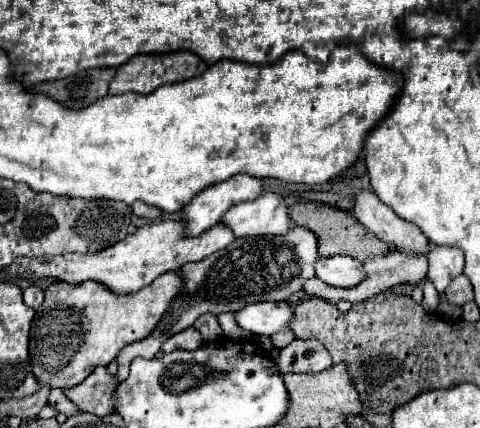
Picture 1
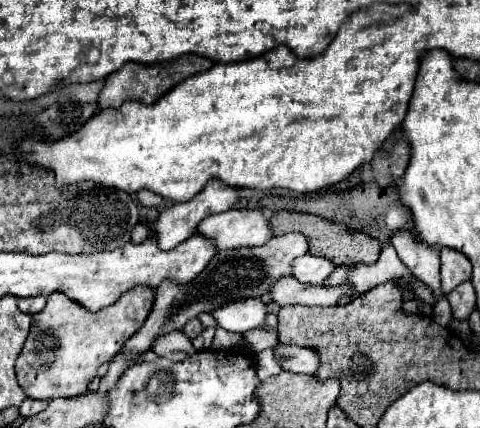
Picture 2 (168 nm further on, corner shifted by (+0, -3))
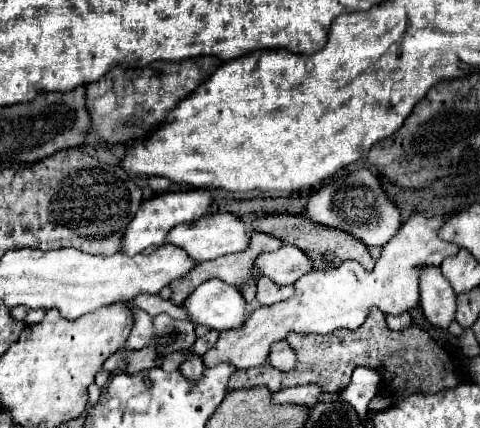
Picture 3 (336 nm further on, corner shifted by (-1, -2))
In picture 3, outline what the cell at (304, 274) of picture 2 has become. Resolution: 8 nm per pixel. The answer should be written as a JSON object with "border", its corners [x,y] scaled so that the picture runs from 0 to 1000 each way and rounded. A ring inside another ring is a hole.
{"border":[[[610,572],[544,596],[531,619],[540,624],[544,643],[569,652],[577,666],[610,666],[627,643],[652,633],[652,605]]]}

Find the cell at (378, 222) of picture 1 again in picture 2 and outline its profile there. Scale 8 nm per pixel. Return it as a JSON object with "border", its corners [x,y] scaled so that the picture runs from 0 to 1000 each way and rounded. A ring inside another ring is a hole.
{"border":[[[829,537],[813,551],[813,565],[821,570],[833,607],[854,626],[854,636],[875,654],[883,659],[908,706],[925,692],[921,687],[921,673],[917,673],[917,598],[913,598],[913,584],[867,561],[858,542],[850,537]]]}

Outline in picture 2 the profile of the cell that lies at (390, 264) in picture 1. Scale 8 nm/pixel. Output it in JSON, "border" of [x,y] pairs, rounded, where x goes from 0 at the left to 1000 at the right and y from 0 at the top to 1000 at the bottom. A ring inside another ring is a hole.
{"border":[[[588,645],[563,668],[563,696],[579,715],[600,710],[629,710],[629,715],[696,715],[700,692],[708,692],[704,673],[675,673],[675,668],[646,668],[625,664],[608,645]]]}

